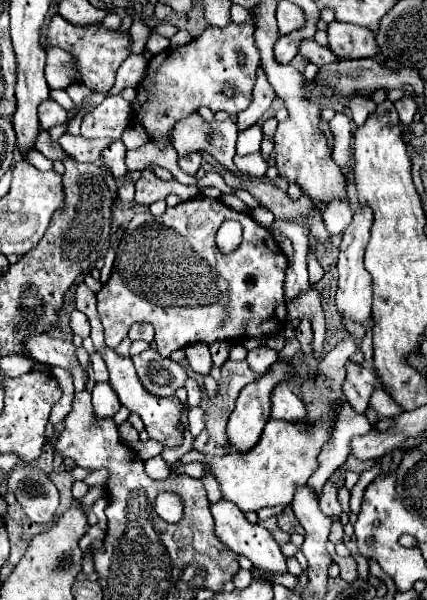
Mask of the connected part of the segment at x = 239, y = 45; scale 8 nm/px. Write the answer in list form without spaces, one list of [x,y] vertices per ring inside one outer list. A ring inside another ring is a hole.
[[[230,23],[224,29],[208,29],[198,39],[182,47],[170,47],[148,61],[148,71],[136,89],[132,101],[132,123],[142,125],[158,149],[172,145],[172,131],[178,121],[198,113],[200,107],[228,111],[236,115],[252,101],[256,69],[260,67],[260,51],[254,41],[252,25]],[[238,53],[244,53],[240,61]],[[224,85],[232,85],[234,93],[224,95]]]

